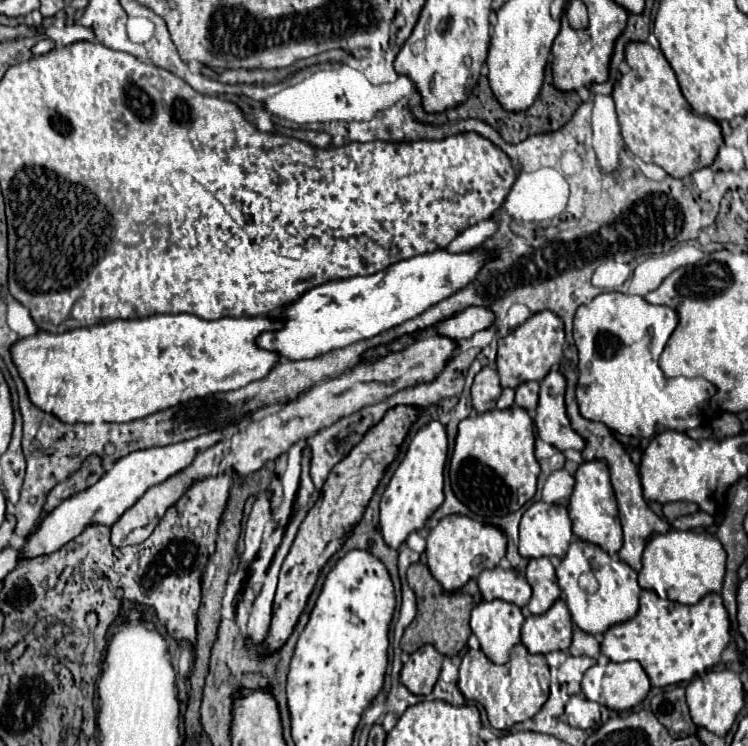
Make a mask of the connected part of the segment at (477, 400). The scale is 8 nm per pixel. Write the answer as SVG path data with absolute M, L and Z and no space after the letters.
M485 366L471 386L471 402L477 412L487 412L495 408L497 398L501 396L501 384L499 374L491 366Z

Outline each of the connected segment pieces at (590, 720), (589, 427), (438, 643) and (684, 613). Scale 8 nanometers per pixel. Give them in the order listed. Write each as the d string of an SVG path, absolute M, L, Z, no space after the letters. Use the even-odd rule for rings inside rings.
M575 694L565 704L565 716L571 726L587 730L599 722L601 706L597 702L587 700L583 694Z
M569 346L565 350L565 356L561 360L561 374L567 378L567 394L565 394L565 404L567 404L567 416L571 420L571 426L575 432L579 432L587 446L583 450L583 458L585 460L603 460L607 466L609 466L609 472L611 472L611 484L613 484L613 490L615 490L615 496L617 496L617 504L619 504L619 518L621 518L621 526L623 526L623 546L619 550L619 558L623 562L627 562L633 570L641 570L641 554L643 554L643 548L647 544L647 540L655 534L665 534L671 530L671 526L659 518L645 502L643 498L643 490L641 490L641 482L639 482L639 472L637 472L637 466L631 462L629 454L625 452L623 444L619 444L609 428L605 424L599 424L599 422L591 422L591 420L585 420L581 414L579 414L579 408L577 408L577 400L575 400L575 386L577 386L577 348L575 346Z
M421 562L411 564L407 570L407 582L409 588L413 588L415 596L417 596L417 606L419 606L419 614L415 616L413 624L409 624L409 628L405 630L403 638L401 638L401 648L405 652L415 652L419 646L423 644L431 644L435 646L443 656L455 656L459 654L465 646L467 646L467 638L471 636L471 628L469 628L469 614L471 610L483 600L477 582L469 580L461 590L455 592L447 592L441 588L441 584L431 576L429 568Z
M651 590L641 592L641 606L635 618L609 628L603 634L601 652L611 662L637 660L647 672L651 686L663 688L693 680L703 670L721 662L721 652L731 642L731 622L719 594L707 594L693 606L663 600Z

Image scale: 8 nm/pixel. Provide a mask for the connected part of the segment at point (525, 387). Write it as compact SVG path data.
M525 382L515 390L515 404L525 408L531 416L535 416L537 402L539 402L539 382Z

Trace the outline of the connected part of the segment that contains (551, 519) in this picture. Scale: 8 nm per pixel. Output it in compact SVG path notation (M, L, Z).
M535 502L519 524L519 554L525 558L563 558L573 538L571 520L565 506Z

